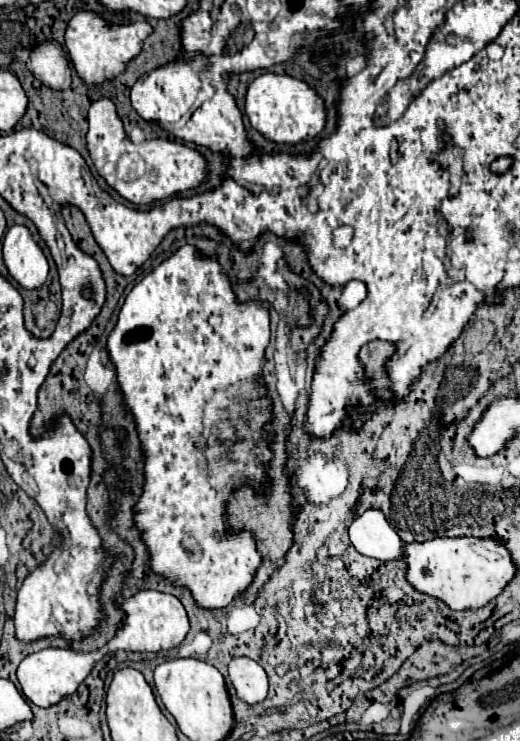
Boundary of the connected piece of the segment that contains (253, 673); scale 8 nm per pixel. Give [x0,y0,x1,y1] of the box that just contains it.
[228,658,268,704]

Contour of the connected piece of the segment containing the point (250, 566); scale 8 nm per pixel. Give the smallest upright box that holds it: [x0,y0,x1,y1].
[108,244,274,610]

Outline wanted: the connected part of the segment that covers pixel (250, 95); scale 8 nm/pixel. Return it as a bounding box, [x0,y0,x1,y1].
[245,74,326,144]

